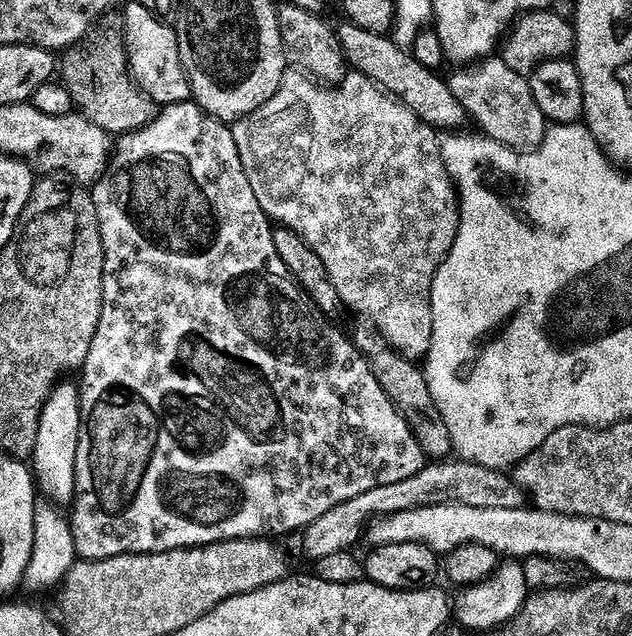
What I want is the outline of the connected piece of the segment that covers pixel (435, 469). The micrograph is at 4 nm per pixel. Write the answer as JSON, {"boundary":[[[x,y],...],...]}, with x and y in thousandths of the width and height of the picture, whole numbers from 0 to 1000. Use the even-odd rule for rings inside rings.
{"boundary":[[[690,723],[687,728],[677,728],[666,741],[660,741],[660,747],[634,753],[634,759],[616,759],[616,766],[597,766],[590,772],[578,772],[578,778],[568,786],[571,800],[566,808],[578,829],[585,827],[595,816],[620,813],[638,803],[653,803],[660,797],[680,794],[734,794],[793,803],[824,800],[835,792],[837,783],[826,766],[815,758],[813,748],[786,737],[761,734],[747,725],[714,723]]]}

